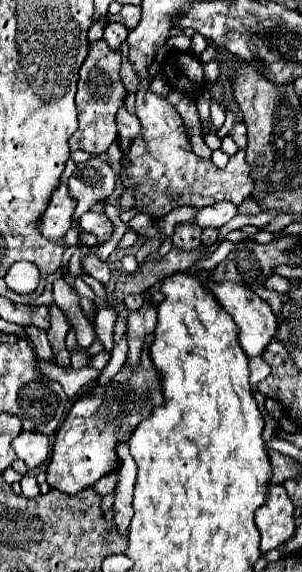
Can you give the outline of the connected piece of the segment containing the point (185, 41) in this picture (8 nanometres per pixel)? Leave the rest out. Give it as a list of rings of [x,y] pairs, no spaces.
[[[181,33],[180,35],[170,37],[166,44],[173,50],[184,52],[189,49],[191,38]]]

